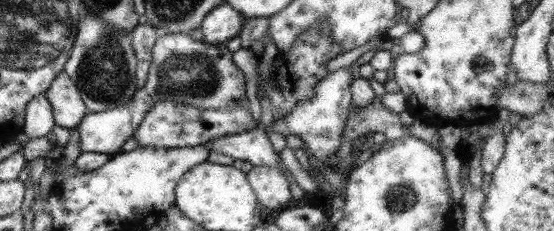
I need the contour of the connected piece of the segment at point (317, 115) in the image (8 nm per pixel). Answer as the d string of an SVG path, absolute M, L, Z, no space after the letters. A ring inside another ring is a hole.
M349 67L338 68L328 73L325 78L314 84L314 96L309 100L300 100L290 113L284 115L282 121L272 123L272 131L282 137L287 135L298 137L306 145L307 152L316 160L328 163L335 158L338 151L346 115L350 111L350 82L352 72Z

